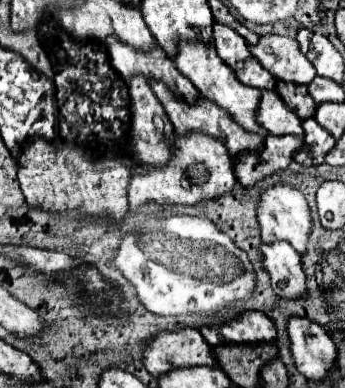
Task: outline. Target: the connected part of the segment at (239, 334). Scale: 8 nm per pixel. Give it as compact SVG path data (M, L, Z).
M248 311L238 321L226 323L222 327L202 327L200 333L210 345L232 343L232 345L258 345L258 343L274 343L278 333L276 325L270 317L260 311Z

